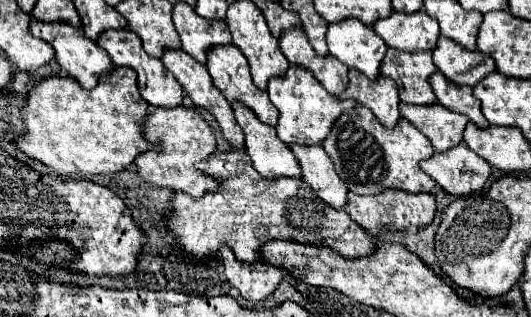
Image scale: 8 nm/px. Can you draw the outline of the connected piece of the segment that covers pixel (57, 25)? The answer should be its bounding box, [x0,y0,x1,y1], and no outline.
[30,19,112,89]

